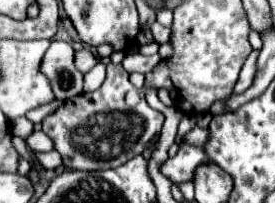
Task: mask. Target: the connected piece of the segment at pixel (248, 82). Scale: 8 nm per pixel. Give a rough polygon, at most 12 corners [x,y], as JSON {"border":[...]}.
{"border":[[259,51],[247,57],[231,95],[241,95],[253,85]]}

